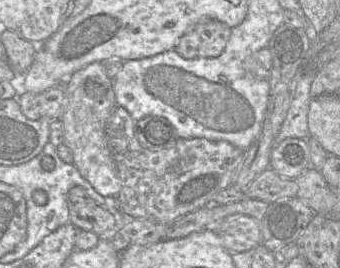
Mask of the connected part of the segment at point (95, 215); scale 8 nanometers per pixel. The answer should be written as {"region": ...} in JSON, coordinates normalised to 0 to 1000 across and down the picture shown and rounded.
{"region":[[[203,746],[206,828],[229,854],[282,869],[329,899],[350,843],[338,810],[306,772],[279,761],[218,761]]]}

